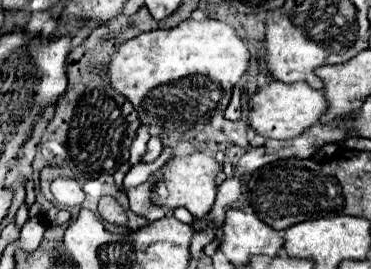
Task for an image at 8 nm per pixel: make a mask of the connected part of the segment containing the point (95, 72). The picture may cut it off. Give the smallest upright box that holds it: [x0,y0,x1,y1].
[33,16,141,178]

